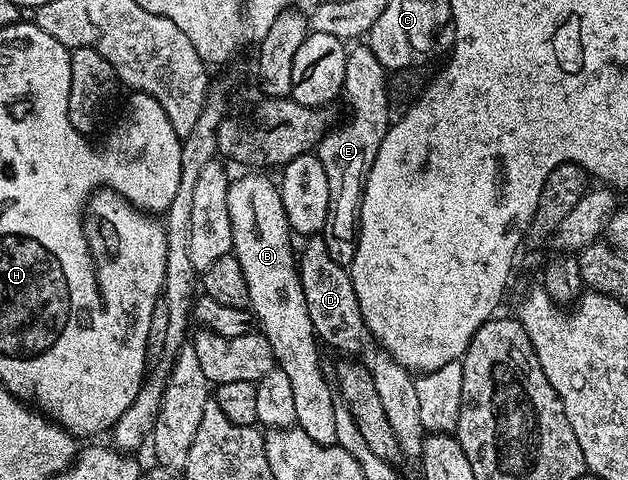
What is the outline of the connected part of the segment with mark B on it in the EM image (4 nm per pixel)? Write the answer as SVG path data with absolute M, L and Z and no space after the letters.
M245 171L242 177L234 176L229 182L227 211L231 215L232 256L239 259L239 265L243 267L243 277L247 279L250 312L253 313L261 332L271 343L276 366L291 382L297 416L295 425L307 431L307 435L311 435L311 439L315 439L320 445L336 445L335 407L338 402L335 400L335 389L330 378L328 381L321 370L321 353L317 350L319 338L313 331L311 315L307 315L307 299L303 299L303 283L295 264L295 245L293 249L292 241L294 238L291 236L287 211L283 211L281 191L274 178L272 181L264 175L266 174L261 171Z

